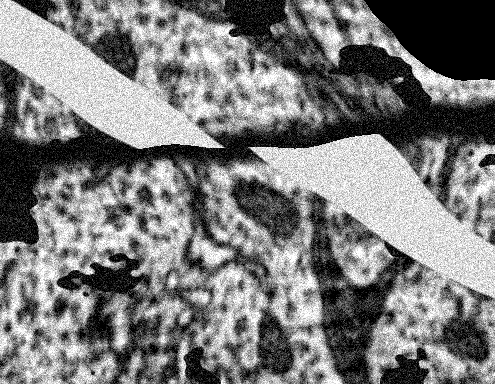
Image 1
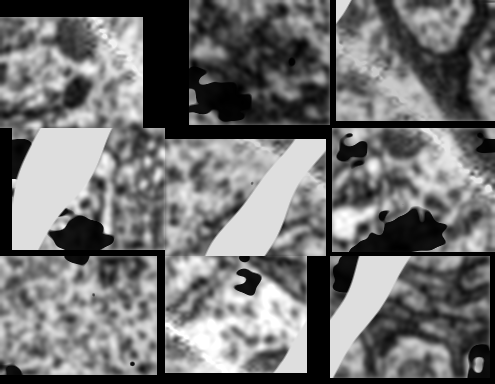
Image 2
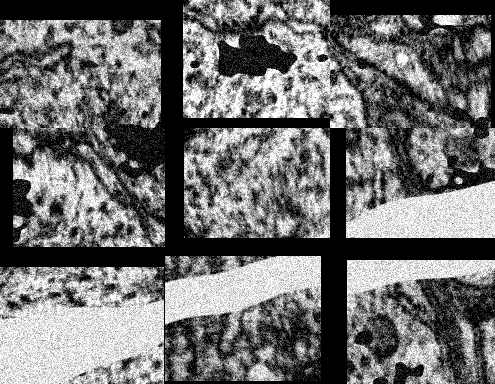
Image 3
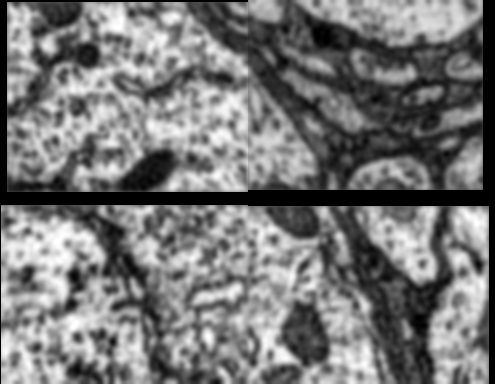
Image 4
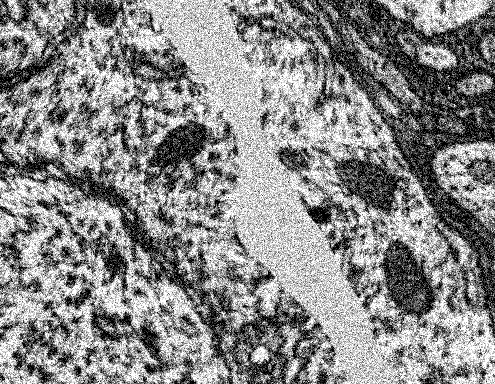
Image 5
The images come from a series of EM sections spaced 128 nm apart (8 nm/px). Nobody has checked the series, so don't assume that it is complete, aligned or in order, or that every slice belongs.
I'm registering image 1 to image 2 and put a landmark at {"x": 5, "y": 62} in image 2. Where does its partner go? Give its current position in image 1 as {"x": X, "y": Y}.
{"x": 18, "y": 111}

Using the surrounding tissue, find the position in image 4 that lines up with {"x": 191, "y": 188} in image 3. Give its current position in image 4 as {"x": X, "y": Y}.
{"x": 142, "y": 242}

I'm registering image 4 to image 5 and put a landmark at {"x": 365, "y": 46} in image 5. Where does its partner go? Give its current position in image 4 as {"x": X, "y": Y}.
{"x": 304, "y": 81}

